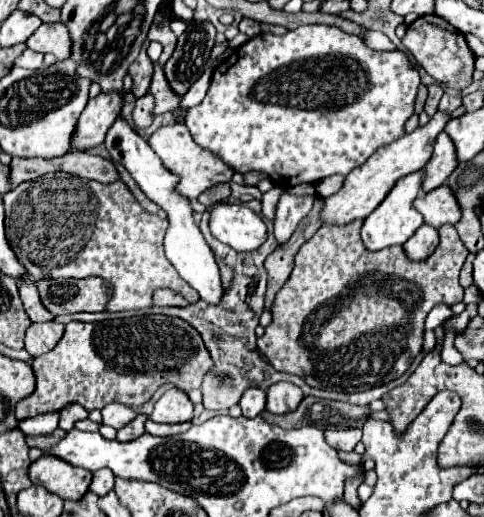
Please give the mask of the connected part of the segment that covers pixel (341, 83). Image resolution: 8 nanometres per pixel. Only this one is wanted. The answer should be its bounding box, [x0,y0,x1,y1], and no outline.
[185,24,419,188]

